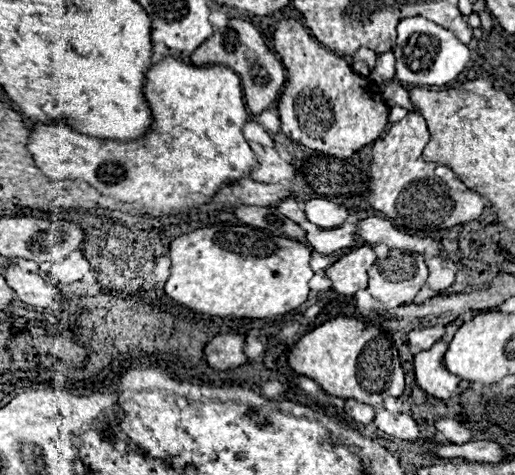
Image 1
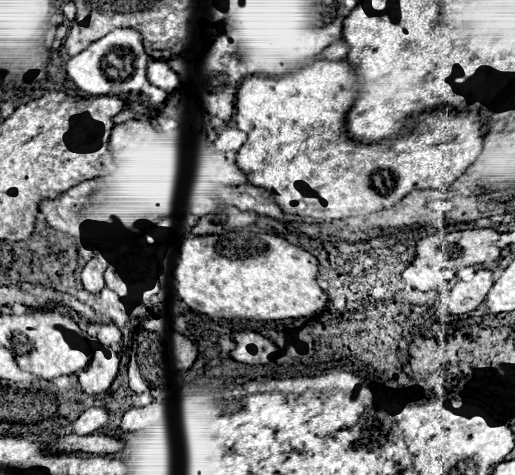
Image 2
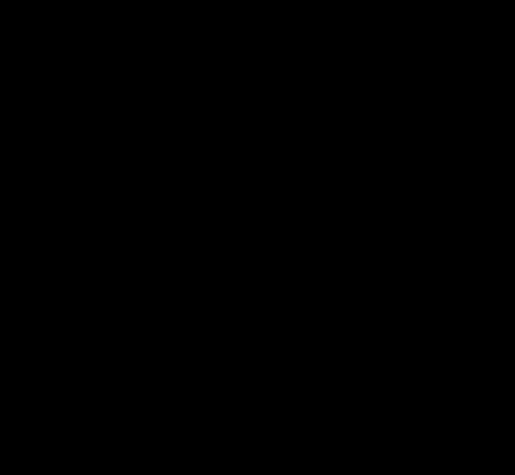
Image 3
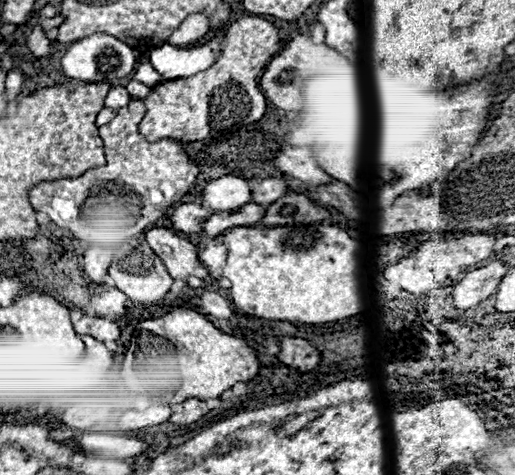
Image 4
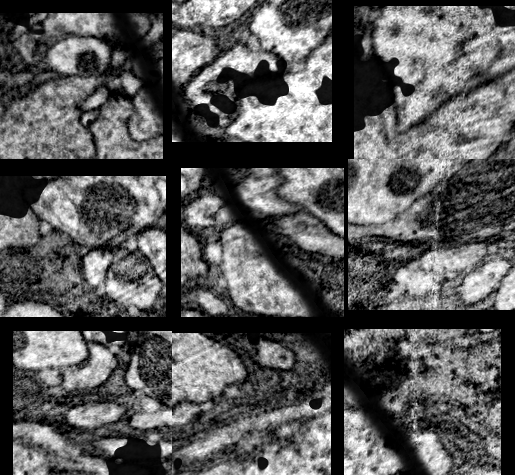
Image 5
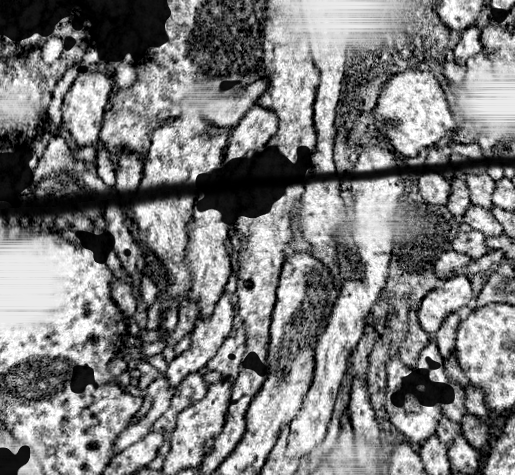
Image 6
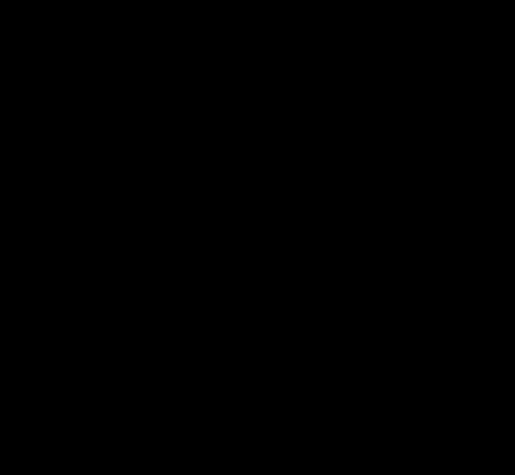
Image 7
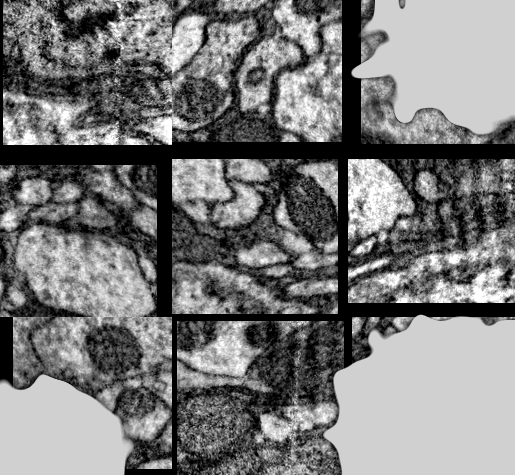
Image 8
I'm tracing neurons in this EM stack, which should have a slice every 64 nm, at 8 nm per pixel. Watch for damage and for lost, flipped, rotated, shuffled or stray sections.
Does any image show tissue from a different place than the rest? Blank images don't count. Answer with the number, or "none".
6

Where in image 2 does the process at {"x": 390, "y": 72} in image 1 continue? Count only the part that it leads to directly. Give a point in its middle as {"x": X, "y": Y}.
{"x": 161, "y": 77}

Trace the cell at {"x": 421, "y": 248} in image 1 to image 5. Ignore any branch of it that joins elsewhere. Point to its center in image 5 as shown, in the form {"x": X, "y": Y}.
{"x": 199, "y": 214}

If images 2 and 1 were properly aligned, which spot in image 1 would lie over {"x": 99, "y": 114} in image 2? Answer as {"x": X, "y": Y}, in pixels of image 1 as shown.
{"x": 436, "y": 104}

